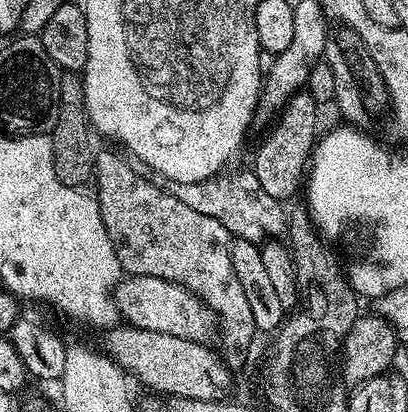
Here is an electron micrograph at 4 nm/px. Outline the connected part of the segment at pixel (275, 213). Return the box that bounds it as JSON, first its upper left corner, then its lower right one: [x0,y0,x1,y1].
[174,169,287,242]

